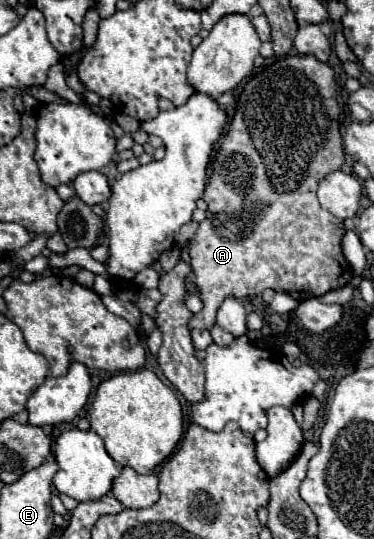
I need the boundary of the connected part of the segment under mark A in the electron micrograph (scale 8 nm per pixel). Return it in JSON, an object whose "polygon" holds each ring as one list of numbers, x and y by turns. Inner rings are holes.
{"polygon":[[286,56,282,60,276,60,268,66,264,66,258,74,254,74,242,94,238,96,238,106,236,106,236,112,234,112,234,118,220,142,220,148,216,152,216,158,212,158,212,176,206,184,206,190,204,190,204,200,208,202,208,210,206,210,206,218,200,222,194,238,190,240,188,244,188,254,190,254,190,266,192,266,192,272,194,272,194,284,198,288,198,294,202,298,202,304,204,308,194,314,188,322,190,328,212,328,214,326,214,316,220,308,220,302,228,296,234,296,234,298,246,298,246,296,260,296,266,288,272,288,272,290,280,290,280,292,286,292,286,294,292,294,292,298,296,298,298,302,306,300,306,298,312,298,312,296,322,296,334,288,340,288,340,286,346,286,350,284,352,280,352,268,350,264,346,262,344,254,342,254,342,248,340,248,340,240,344,236,344,224,332,216,328,210,322,210,320,204,318,204,318,198,316,198,316,188,318,188,318,182,328,174,328,172,334,172,334,170,340,170,340,166,344,164,344,146,342,146,342,136,340,136,340,108,338,108,338,102,336,102,336,82,334,82,334,72,328,64,322,64,318,62,316,58,312,56]]}

